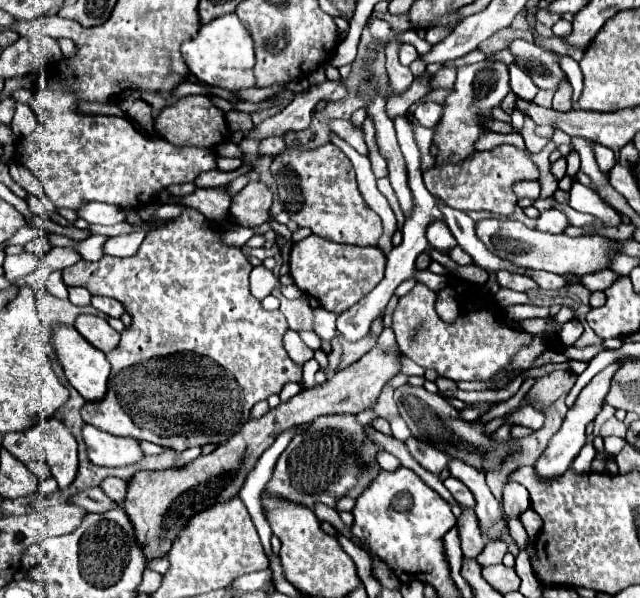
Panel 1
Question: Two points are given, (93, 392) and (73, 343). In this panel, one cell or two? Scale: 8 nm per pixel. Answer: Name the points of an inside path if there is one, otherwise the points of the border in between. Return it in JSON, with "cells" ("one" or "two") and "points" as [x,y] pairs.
{"cells":"one","points":[[90,386]]}

